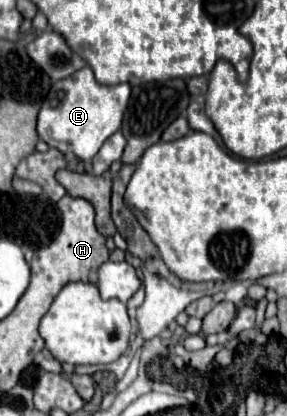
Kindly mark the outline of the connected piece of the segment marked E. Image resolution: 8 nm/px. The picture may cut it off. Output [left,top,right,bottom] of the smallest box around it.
[38,67,130,161]

